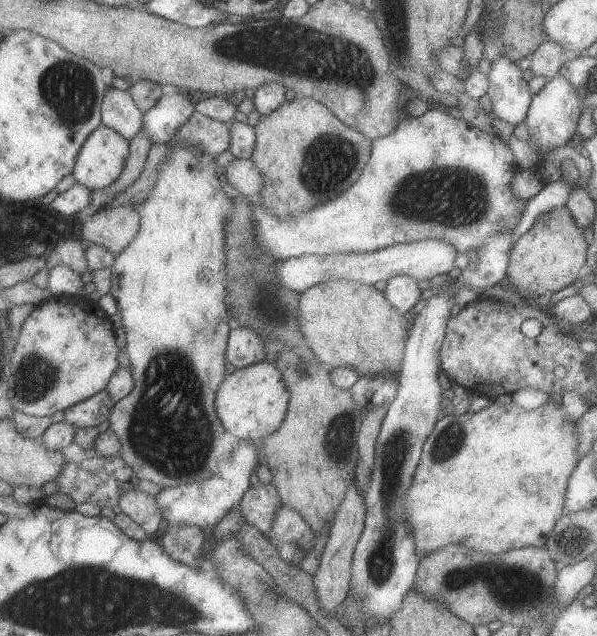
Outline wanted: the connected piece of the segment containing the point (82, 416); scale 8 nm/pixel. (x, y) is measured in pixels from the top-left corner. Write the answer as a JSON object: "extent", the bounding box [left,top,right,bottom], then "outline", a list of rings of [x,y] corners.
{"extent":[65,390,116,428],"outline":[[[103,390],[87,401],[78,403],[65,410],[65,420],[78,428],[98,427],[100,423],[110,420],[114,414],[116,402],[113,396]]]}

